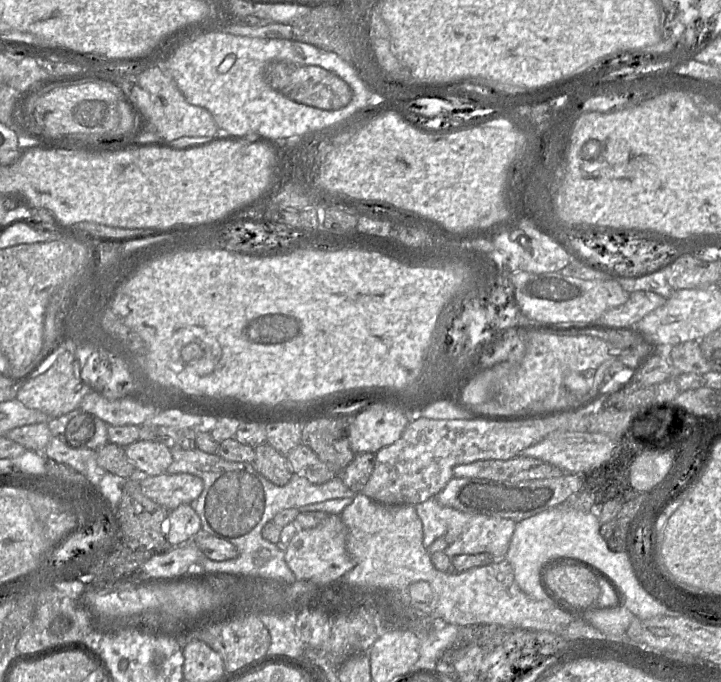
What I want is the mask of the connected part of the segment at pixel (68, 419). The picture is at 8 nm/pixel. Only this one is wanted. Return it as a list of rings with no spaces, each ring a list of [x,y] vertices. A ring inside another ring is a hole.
[[[80,408],[51,418],[47,424],[54,438],[74,449],[99,450],[108,443],[108,425]]]

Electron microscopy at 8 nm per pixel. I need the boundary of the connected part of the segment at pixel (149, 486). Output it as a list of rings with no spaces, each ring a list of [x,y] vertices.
[[[188,473],[141,476],[140,486],[145,496],[169,511],[190,504],[203,491],[202,479]]]

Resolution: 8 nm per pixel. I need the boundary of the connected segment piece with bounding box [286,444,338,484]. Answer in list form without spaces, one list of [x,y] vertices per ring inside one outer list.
[[[299,444],[286,457],[293,473],[313,484],[323,484],[338,476],[306,445]]]

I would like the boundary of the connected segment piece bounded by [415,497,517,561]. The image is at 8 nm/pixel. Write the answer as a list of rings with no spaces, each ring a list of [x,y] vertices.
[[[435,497],[415,505],[415,509],[422,522],[423,546],[428,549],[435,540],[444,538],[449,545],[443,552],[452,558],[480,553],[490,554],[494,561],[505,558],[517,524],[511,519],[468,514],[440,504]]]

